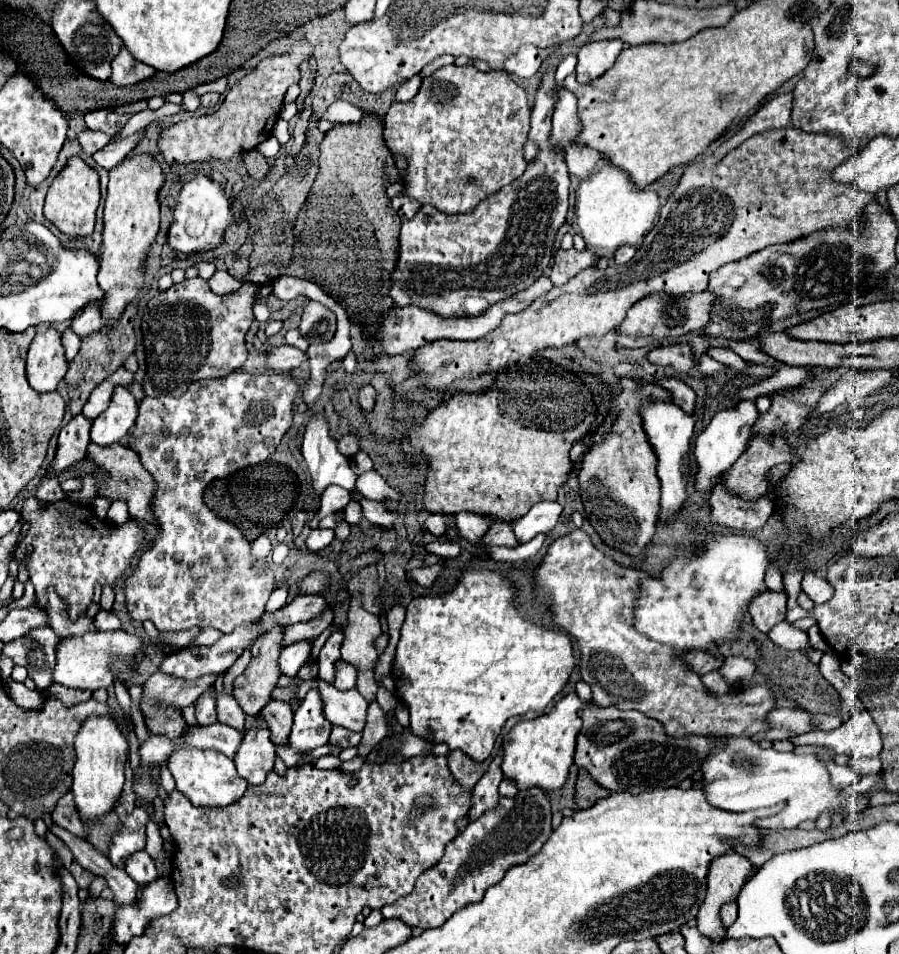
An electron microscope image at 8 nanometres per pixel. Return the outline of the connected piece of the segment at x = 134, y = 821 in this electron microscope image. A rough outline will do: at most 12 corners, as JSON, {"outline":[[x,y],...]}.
{"outline":[[137,807],[115,831],[109,859],[119,865],[145,845],[147,811]]}

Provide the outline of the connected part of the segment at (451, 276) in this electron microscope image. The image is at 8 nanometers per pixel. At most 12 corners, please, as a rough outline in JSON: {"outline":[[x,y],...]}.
{"outline":[[555,69],[539,157],[473,211],[403,221],[391,299],[479,315],[547,269],[569,207],[551,151]]}

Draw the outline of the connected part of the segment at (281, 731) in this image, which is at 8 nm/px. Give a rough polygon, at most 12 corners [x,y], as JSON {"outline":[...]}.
{"outline":[[281,701],[263,711],[271,741],[289,745],[293,711]]}

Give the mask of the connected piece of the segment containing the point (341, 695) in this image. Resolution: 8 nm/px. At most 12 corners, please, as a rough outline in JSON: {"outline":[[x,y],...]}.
{"outline":[[319,679],[303,681],[323,689],[323,713],[333,725],[363,731],[367,701],[357,689],[339,691]]}

